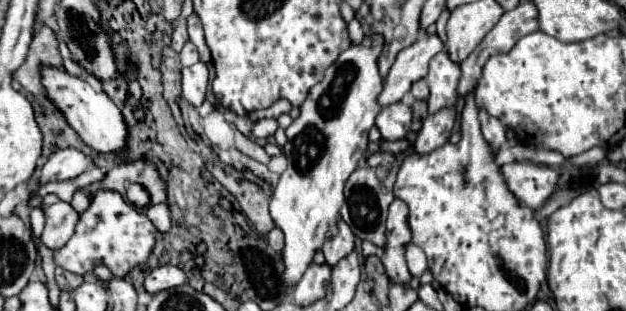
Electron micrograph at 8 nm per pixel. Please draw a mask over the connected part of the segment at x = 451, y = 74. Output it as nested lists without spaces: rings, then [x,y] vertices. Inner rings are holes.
[[[443,49],[431,59],[429,73],[425,77],[431,89],[431,95],[427,99],[429,113],[437,113],[447,105],[455,105],[459,77],[461,77],[461,65],[449,59],[447,49]]]

